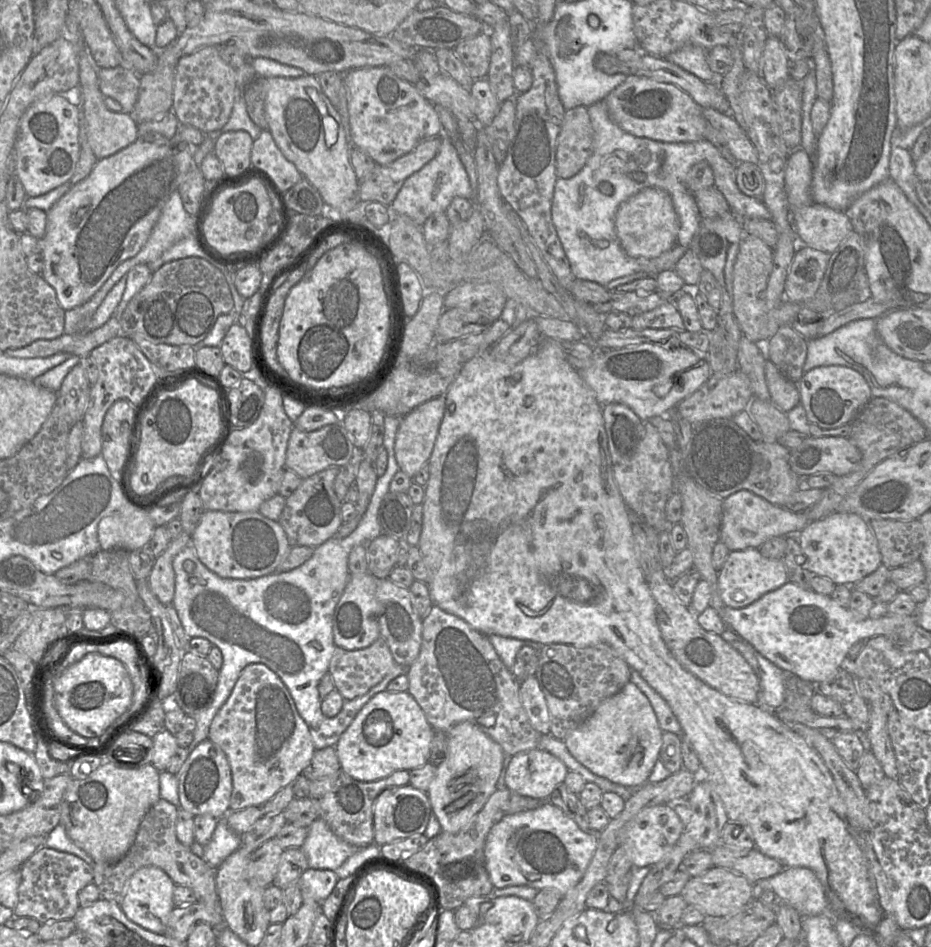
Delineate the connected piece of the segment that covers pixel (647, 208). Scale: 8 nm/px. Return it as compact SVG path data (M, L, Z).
M646 188L623 202L615 215L615 229L623 251L632 258L656 258L677 244L679 219L670 195Z

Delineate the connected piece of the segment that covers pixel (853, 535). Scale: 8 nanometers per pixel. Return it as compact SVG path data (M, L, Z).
M833 512L810 522L799 532L797 538L806 559L806 568L835 585L854 585L882 564L878 540L869 521L855 513Z

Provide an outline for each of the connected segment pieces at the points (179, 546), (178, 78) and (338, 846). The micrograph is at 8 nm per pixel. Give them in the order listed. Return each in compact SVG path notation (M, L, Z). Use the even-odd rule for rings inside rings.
M182 531L178 537L172 539L167 548L156 557L154 566L148 576L148 585L153 594L164 605L172 603L175 592L175 572L173 559L188 544L191 536Z
M207 46L180 58L175 69L172 111L179 123L191 125L204 133L221 129L229 120L238 96L236 70L219 55L218 46Z
M323 819L311 823L308 836L300 848L310 869L334 872L358 850L337 837Z

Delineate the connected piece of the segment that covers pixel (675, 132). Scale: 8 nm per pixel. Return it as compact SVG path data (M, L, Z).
M646 76L628 78L604 99L609 117L625 132L661 142L693 142L704 139L703 107L678 86Z

